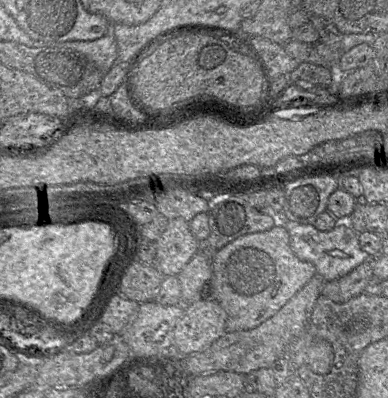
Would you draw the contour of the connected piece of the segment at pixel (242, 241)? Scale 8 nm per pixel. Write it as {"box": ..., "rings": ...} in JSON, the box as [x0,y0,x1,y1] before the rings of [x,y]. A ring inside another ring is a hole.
{"box":[208,222,315,332],"rings":[[[278,222],[267,231],[240,236],[212,254],[208,297],[217,301],[226,312],[226,332],[249,330],[275,315],[315,275],[315,266],[294,254],[289,233],[284,224]]]}

